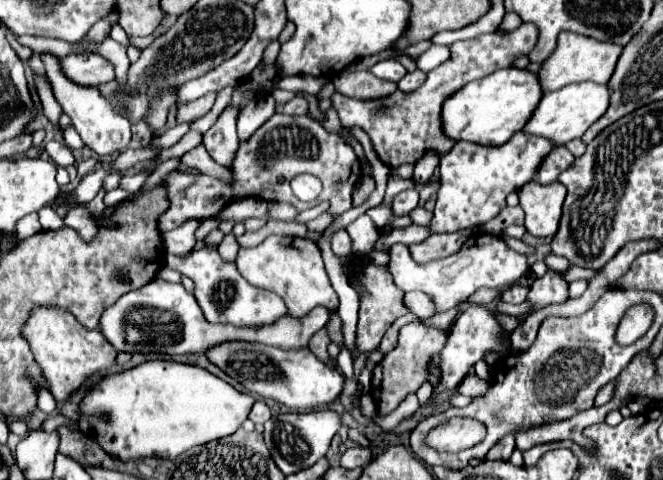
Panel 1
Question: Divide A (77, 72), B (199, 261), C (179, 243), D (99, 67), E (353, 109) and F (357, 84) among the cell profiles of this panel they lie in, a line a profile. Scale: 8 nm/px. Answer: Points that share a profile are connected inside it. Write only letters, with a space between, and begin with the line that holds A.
A D
B
C
E
F

